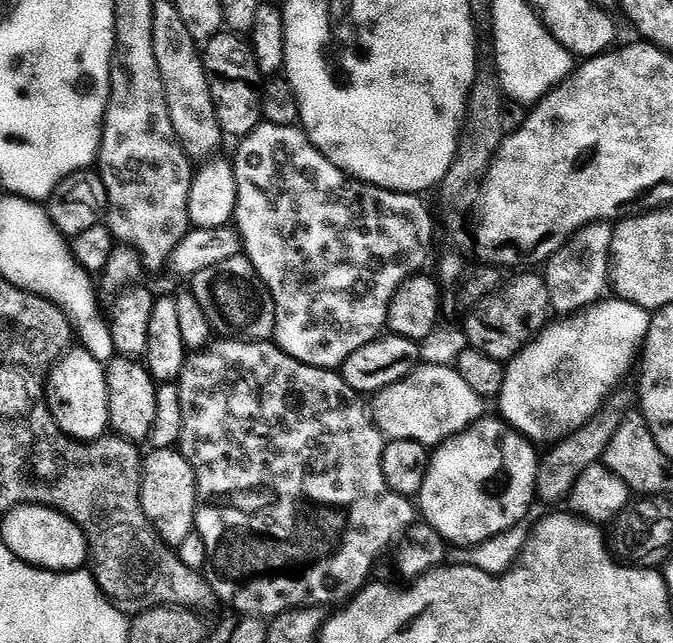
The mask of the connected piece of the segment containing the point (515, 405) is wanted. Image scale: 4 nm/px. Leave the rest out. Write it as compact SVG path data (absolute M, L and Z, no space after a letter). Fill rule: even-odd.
M609 298L600 300L591 306L586 307L584 310L575 313L573 316L560 318L551 321L538 336L523 349L515 357L509 361L505 367L503 386L498 395L498 402L500 402L501 417L515 430L525 435L533 442L539 440L546 440L554 438L560 440L570 434L570 432L577 430L583 426L596 411L600 408L605 396L613 389L612 385L619 382L620 378L629 370L632 362L635 363L639 348L643 345L643 340L648 336L649 326L652 325L651 311L644 307L638 306L636 303L630 303L628 300L621 300L619 298Z

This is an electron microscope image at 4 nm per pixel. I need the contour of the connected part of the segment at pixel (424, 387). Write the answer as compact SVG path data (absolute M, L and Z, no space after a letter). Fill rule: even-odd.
M421 363L404 380L375 393L370 405L376 426L388 440L413 440L419 444L440 446L445 440L473 427L485 415L486 404L455 367Z

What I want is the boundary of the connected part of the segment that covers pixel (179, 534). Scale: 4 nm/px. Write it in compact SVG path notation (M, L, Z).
M157 447L143 457L144 473L140 476L140 497L144 513L153 528L156 529L161 540L169 546L184 544L188 535L193 535L197 527L196 505L198 493L196 491L196 475L190 462L178 450L171 447Z

